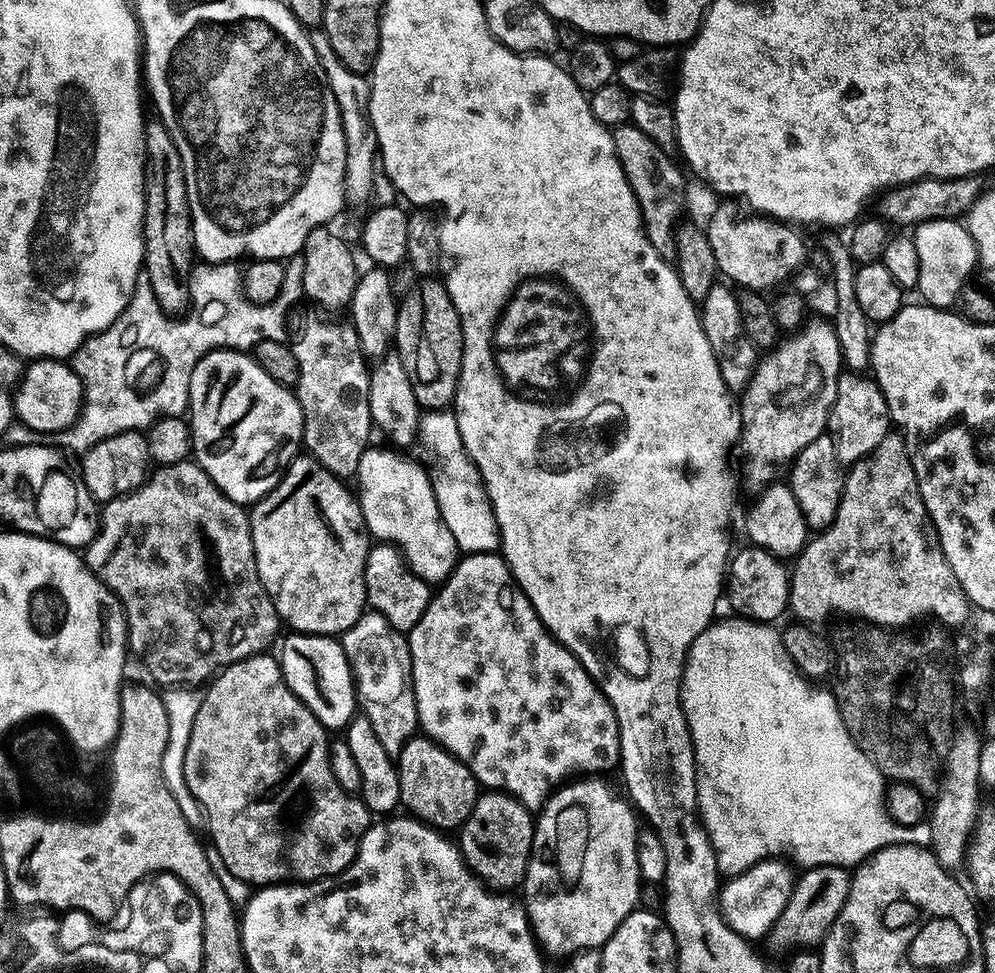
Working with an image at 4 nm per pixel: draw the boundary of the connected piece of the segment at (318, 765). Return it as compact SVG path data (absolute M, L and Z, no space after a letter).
M268 655L247 656L244 660L229 664L207 685L208 693L206 691L203 693L198 714L194 718L194 726L190 730L190 746L186 746L184 763L186 786L204 811L206 829L208 828L209 834L212 835L211 847L218 850L222 861L236 879L242 879L251 886L311 882L323 880L325 876L336 876L350 866L350 862L356 857L356 852L360 848L360 840L366 834L368 825L374 820L373 813L368 811L368 807L364 805L359 795L342 790L342 786L338 786L338 778L334 778L334 770L330 770L328 761L329 733L318 722L316 715L292 693L290 686L284 681L279 659L275 655Z

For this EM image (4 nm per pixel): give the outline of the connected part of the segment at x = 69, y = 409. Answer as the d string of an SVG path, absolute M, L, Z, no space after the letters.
M36 358L25 367L23 376L14 388L14 416L30 430L45 434L60 432L68 428L80 416L80 406L84 402L84 387L74 374L71 363L64 360Z

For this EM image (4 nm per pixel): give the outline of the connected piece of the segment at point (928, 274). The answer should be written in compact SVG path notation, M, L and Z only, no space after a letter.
M959 219L954 220L927 220L915 225L914 239L918 246L918 282L916 288L924 291L923 299L930 302L931 307L951 309L957 303L958 293L964 288L966 278L972 272L972 260L977 259L976 248L967 227Z

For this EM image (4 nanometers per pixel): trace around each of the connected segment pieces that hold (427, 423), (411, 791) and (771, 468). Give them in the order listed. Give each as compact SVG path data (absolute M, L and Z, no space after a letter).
M448 410L425 411L420 417L418 440L424 443L425 450L436 463L436 469L433 467L430 472L434 498L450 534L454 534L457 549L464 554L496 552L500 546L498 522L480 472L462 446L462 434L455 415Z
M417 734L412 739L406 742L406 746L400 751L399 756L395 757L396 761L396 773L398 774L398 786L400 787L400 803L406 809L409 808L411 815L417 820L424 821L425 824L432 825L437 830L453 830L459 829L466 822L466 818L470 818L470 814L474 810L476 805L476 797L478 795L478 781L474 778L474 774L460 761L457 756L452 756L444 748L440 747L439 744L434 740L429 740L427 736L423 734Z
M827 319L812 320L805 323L803 326L796 328L791 334L785 335L775 346L767 349L757 359L756 369L752 372L750 382L744 388L744 391L738 396L738 411L740 413L740 439L738 441L738 456L740 452L740 468L744 471L744 480L753 490L759 490L771 482L776 482L781 479L780 476L789 471L792 467L793 460L806 446L810 446L810 442L814 442L814 438L825 435L828 426L828 415L832 409L832 403L836 397L836 378L841 375L842 361L840 359L840 343L836 337L836 332Z

